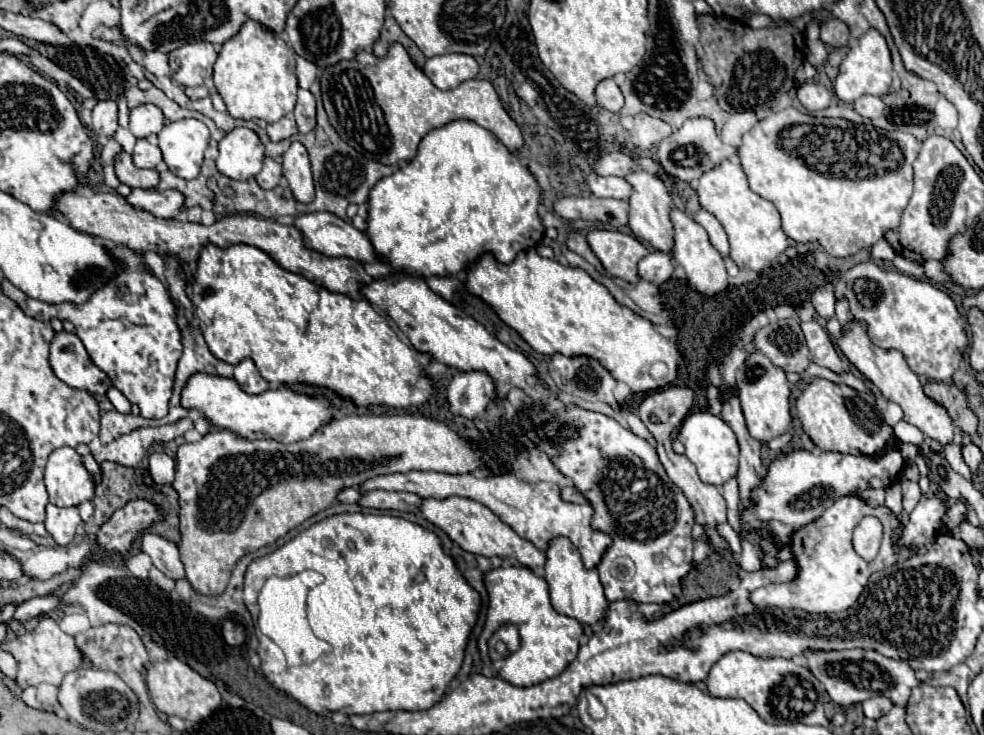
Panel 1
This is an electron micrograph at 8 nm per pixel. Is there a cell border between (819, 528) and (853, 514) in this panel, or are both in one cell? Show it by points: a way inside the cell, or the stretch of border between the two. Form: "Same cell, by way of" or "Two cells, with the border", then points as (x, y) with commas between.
Same cell, by way of (827, 530)

